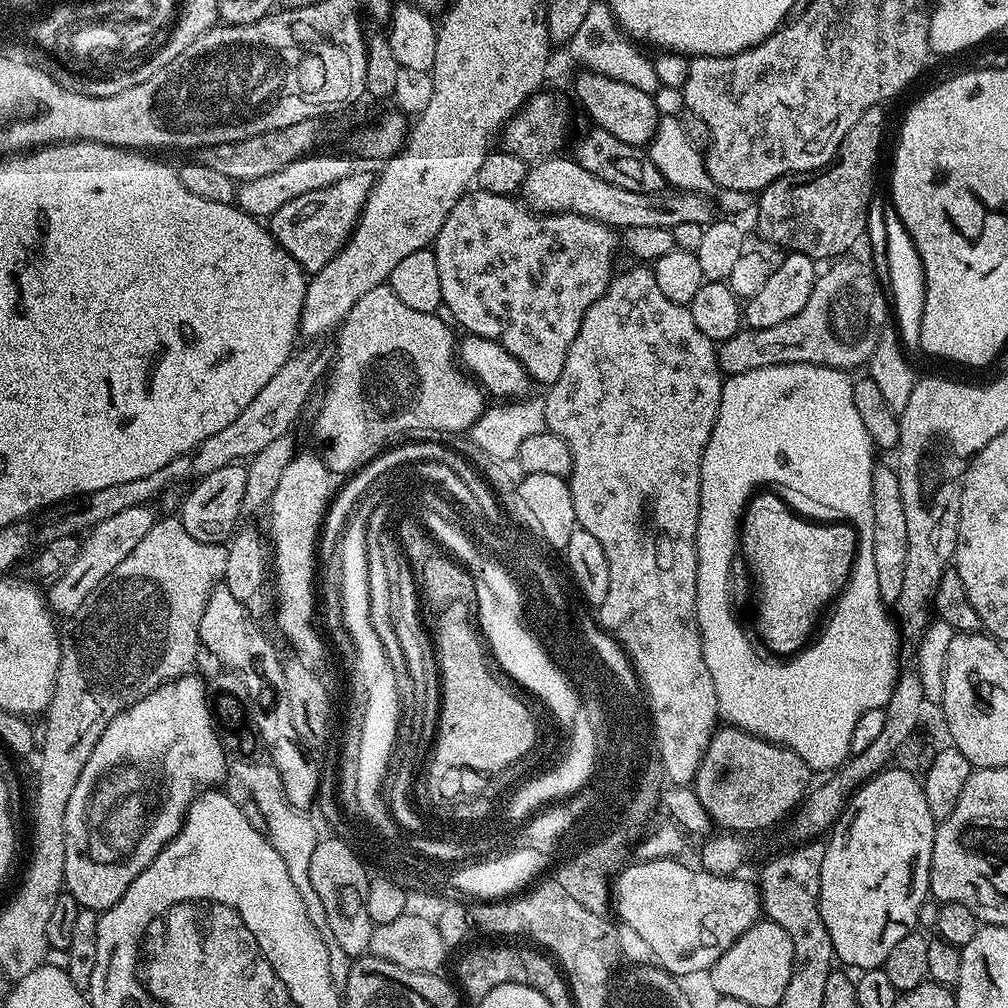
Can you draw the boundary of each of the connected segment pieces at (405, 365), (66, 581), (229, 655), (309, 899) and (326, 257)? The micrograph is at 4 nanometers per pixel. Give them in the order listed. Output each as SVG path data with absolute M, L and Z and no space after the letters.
M387 283L374 286L374 290L362 294L362 298L358 298L358 302L354 302L354 310L350 310L350 314L338 329L340 337L336 340L336 348L334 347L334 359L330 365L330 379L327 381L327 384L329 383L328 389L324 392L324 401L320 404L320 413L317 414L316 421L312 424L317 438L328 440L328 449L323 449L322 455L329 472L333 474L339 474L339 472L355 474L359 472L364 465L369 464L376 456L379 456L385 445L389 443L387 440L391 436L398 435L399 432L420 432L416 434L436 434L432 432L467 433L475 420L484 413L486 393L479 383L458 363L457 337L452 337L452 332L448 329L449 321L443 315L441 316L436 312L410 310L410 306L406 306L402 302L402 298L398 298L398 294L394 294L394 290Z
M147 504L130 506L130 510L121 510L119 514L106 518L106 522L98 522L98 526L90 529L80 540L80 550L74 562L70 562L66 574L51 581L49 588L52 589L46 592L48 607L57 617L74 615L78 606L86 602L86 594L90 594L90 590L94 590L94 586L98 586L98 582L102 582L102 578L106 578L106 574L110 574L110 570L114 570L114 566L118 566L118 562L122 562L122 558L126 558L126 554L130 554L142 538L146 538L150 526L154 526L158 519L157 513L152 513L152 510Z
M217 586L206 602L206 610L202 614L200 626L200 643L206 652L210 652L225 669L251 670L256 664L259 675L268 680L283 681L284 670L281 661L275 660L276 652L272 649L264 632L252 621L248 613L249 605L243 600L234 598L234 594L226 586Z
M241 763L240 780L248 787L247 799L252 800L258 806L260 813L265 819L264 832L268 840L274 846L274 850L278 850L278 854L282 854L282 862L286 862L286 871L290 874L290 879L294 882L294 887L298 890L298 894L302 894L302 903L306 905L306 914L310 914L310 922L314 922L318 934L326 942L326 954L330 958L330 978L336 984L337 989L342 990L346 986L346 978L350 978L350 966L352 965L353 957L348 956L346 950L342 950L342 946L338 946L338 942L334 942L334 934L330 934L330 922L326 922L326 910L322 910L322 902L314 890L314 885L310 883L310 857L314 854L314 846L318 839L318 833L316 833L317 821L315 819L312 821L308 817L310 815L307 811L298 809L298 807L290 802L290 799L286 796L286 790L283 789L279 771L271 763L264 763Z
M354 170L351 175L342 178L342 182L334 182L334 186L310 190L310 194L294 198L294 202L286 202L286 206L270 218L272 237L279 242L282 250L290 254L290 258L294 258L294 262L298 262L298 266L304 268L305 273L322 270L322 266L337 256L352 237L373 183L373 173Z

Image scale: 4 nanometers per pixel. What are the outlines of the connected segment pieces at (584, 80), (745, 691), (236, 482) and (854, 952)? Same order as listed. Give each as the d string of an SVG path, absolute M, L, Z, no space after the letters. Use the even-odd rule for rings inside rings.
M580 70L576 76L576 100L584 107L586 115L597 128L606 130L606 134L614 134L618 142L626 142L635 148L648 146L655 136L661 114L655 106L652 94L629 86L625 82L615 81L614 78L602 74Z
M779 364L727 377L720 395L720 412L706 442L700 467L696 621L700 627L704 661L710 670L710 678L714 678L720 716L728 719L725 721L731 727L741 728L772 744L781 744L798 754L809 768L823 774L839 769L848 759L856 717L863 714L865 708L883 708L888 703L902 668L901 633L897 621L888 617L889 609L878 592L878 574L874 571L874 449L870 434L866 434L866 426L862 426L862 417L854 410L852 382L853 377L843 368L813 364ZM761 486L785 488L780 490L801 496L803 511L813 512L808 514L816 518L823 517L820 515L829 508L836 515L833 517L851 524L858 537L854 570L848 575L847 585L831 609L832 621L825 626L820 637L817 635L803 651L791 657L796 664L790 659L782 662L780 672L770 667L771 659L763 659L752 649L743 626L732 613L734 583L729 575L734 571L732 563L738 560L740 521L748 501Z
M243 463L227 464L195 481L178 508L178 519L186 526L189 541L198 544L224 544L237 531L242 519L248 470Z
M889 766L853 792L844 815L836 821L827 837L820 879L822 922L826 922L830 942L836 951L835 959L839 963L841 960L849 964L844 966L855 970L881 967L890 950L894 950L894 946L917 927L919 907L930 896L930 854L934 850L937 823L930 814L923 783L907 767Z

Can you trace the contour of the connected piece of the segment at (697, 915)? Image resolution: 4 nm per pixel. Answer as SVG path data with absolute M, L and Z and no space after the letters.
M676 858L660 859L660 860L641 860L639 862L632 862L625 867L619 869L618 875L614 880L614 912L616 912L619 919L629 927L636 935L637 941L645 949L656 955L655 963L663 968L668 973L676 978L683 978L682 976L692 976L695 972L707 973L713 964L718 962L718 958L722 958L722 954L726 954L726 950L730 950L730 946L734 946L734 942L738 942L738 938L742 938L742 934L746 934L746 930L750 930L750 926L754 926L761 919L762 905L760 903L760 889L755 883L752 884L748 880L736 880L735 875L718 876L704 870L700 866L691 868L688 864L679 864L680 860Z

